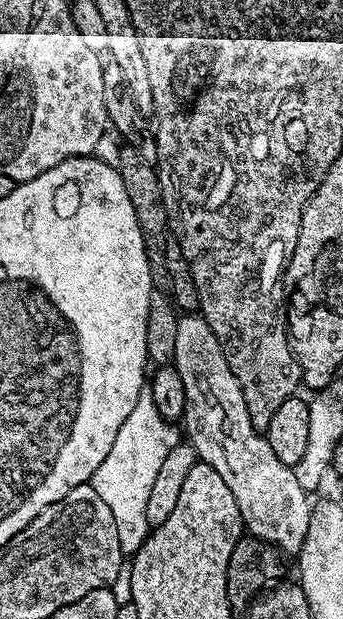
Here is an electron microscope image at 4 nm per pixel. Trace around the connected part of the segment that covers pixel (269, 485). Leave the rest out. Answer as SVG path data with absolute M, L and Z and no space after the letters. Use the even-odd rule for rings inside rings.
M186 313L179 318L173 366L184 381L184 435L199 460L224 477L224 485L236 497L245 530L253 538L274 544L283 556L297 556L304 545L304 533L308 533L311 496L296 481L294 468L272 453L265 434L252 425L240 381L228 369L220 341L201 314Z

